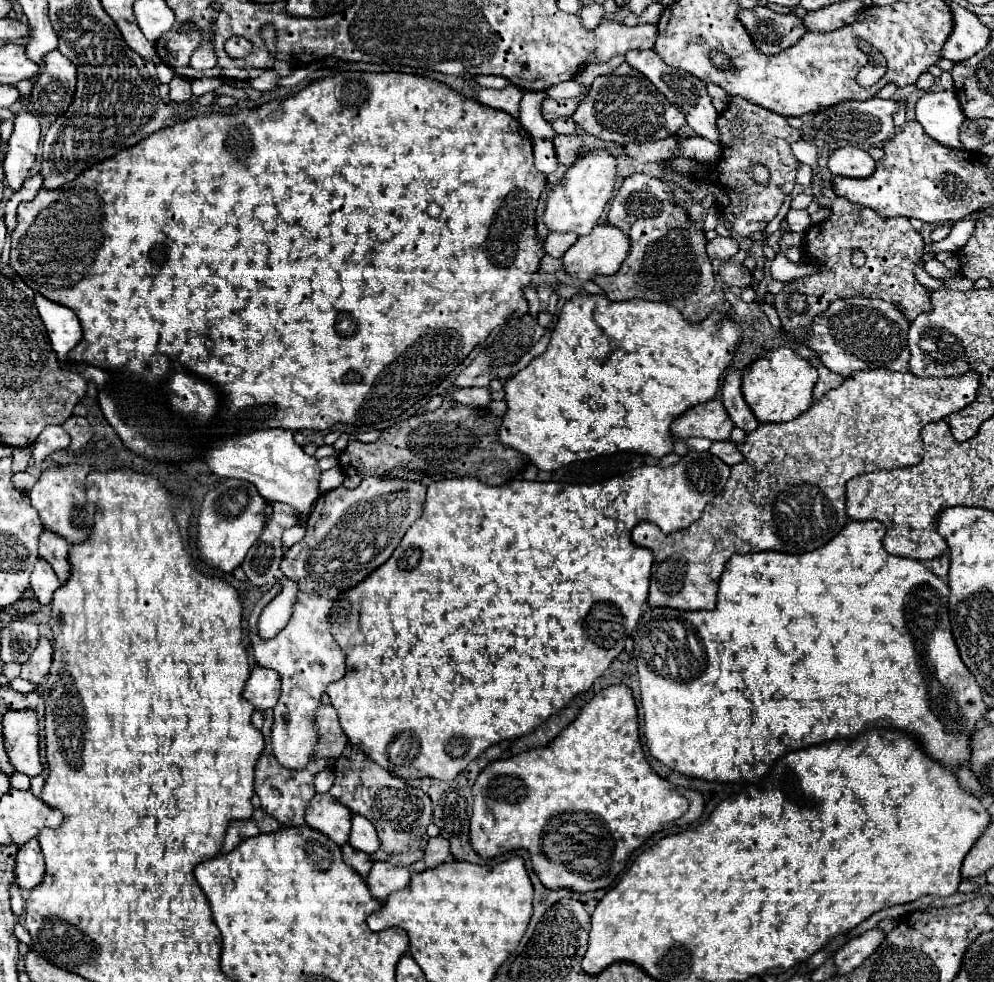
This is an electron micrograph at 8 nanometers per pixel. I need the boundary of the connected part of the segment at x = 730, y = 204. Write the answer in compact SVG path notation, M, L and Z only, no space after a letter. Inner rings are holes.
M732 96L726 104L726 110L718 116L716 124L720 132L720 146L722 154L716 164L710 166L706 172L698 172L702 166L696 164L692 158L676 156L666 160L672 172L682 174L690 180L692 188L688 190L696 202L702 202L706 196L714 196L716 204L722 210L722 218L730 224L732 232L740 236L750 236L766 228L766 224L778 214L782 202L796 186L796 170L800 162L790 150L790 144L804 136L802 130L792 128L784 116L778 116L750 100L740 96ZM762 164L770 170L768 184L760 184L754 180L750 166Z

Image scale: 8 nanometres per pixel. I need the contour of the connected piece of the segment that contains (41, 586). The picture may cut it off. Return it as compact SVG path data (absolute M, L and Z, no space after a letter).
M42 558L36 562L32 578L30 578L30 586L38 598L40 604L50 604L52 602L52 594L60 588L58 578L54 578L54 572L50 570L48 562L42 562Z

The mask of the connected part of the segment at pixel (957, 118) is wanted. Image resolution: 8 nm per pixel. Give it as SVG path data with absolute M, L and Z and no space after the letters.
M952 90L926 92L916 104L916 120L942 146L962 148L958 132L966 116Z

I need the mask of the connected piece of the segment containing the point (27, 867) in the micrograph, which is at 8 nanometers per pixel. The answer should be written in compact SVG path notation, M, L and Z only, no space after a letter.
M32 838L24 846L20 846L20 850L16 854L16 868L14 868L16 884L20 888L32 890L44 882L44 872L46 872L44 870L44 858L40 852L38 840Z

